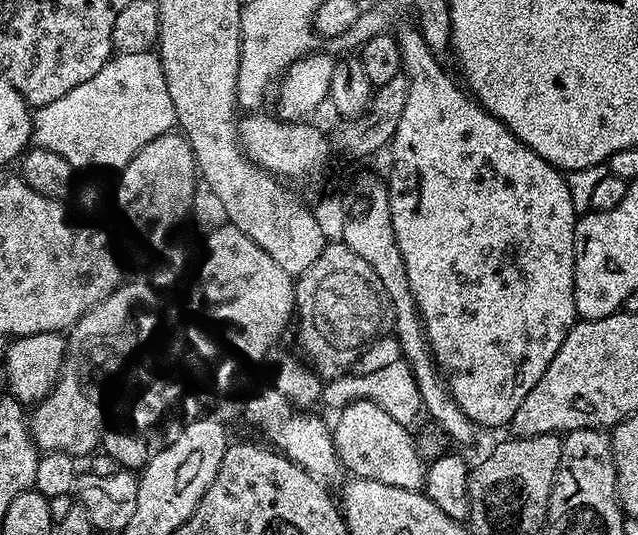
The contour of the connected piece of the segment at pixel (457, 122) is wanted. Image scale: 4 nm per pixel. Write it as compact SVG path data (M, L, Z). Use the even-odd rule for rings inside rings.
M419 27L395 29L394 35L400 51L400 66L403 79L406 81L408 93L406 106L402 106L402 118L398 118L396 133L390 145L392 151L392 169L386 175L388 185L388 201L390 214L394 222L394 238L398 242L398 250L402 254L402 262L406 266L406 278L410 282L410 290L414 296L416 309L420 312L420 321L424 326L424 336L428 339L428 348L432 352L433 361L448 387L453 402L462 410L462 414L472 421L473 425L484 428L500 428L511 425L518 406L522 406L522 398L534 390L538 378L546 374L546 366L558 354L566 334L577 323L574 306L574 266L576 251L574 250L574 234L578 214L574 210L574 202L570 202L570 190L565 173L547 164L542 157L534 154L514 135L501 120L484 111L462 88L455 84L444 73L439 64L437 53L426 46L424 36Z

